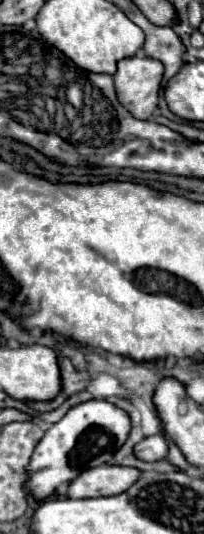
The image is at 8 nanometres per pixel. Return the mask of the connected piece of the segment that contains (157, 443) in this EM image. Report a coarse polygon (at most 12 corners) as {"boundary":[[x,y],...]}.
{"boundary":[[163,434],[149,436],[135,446],[145,462],[165,460],[169,446]]}

